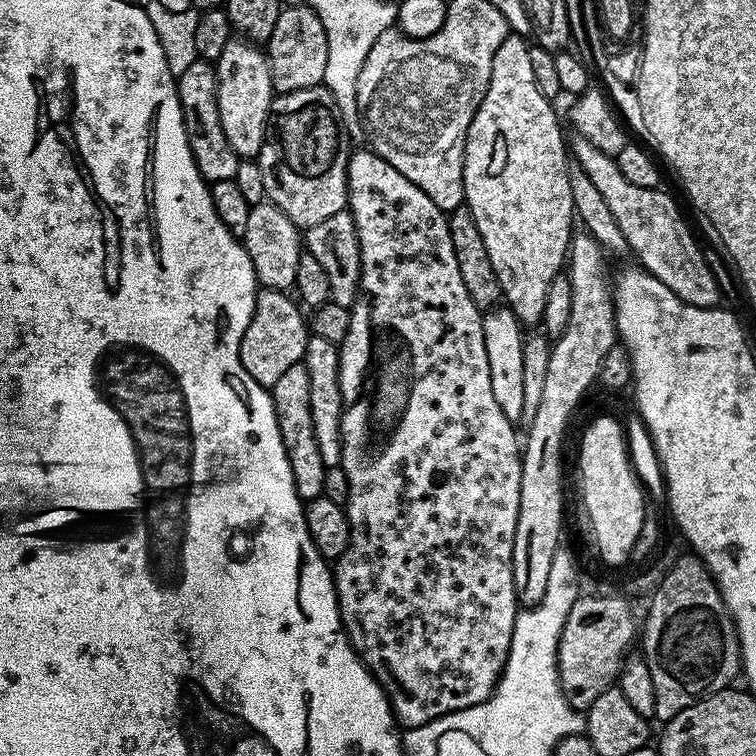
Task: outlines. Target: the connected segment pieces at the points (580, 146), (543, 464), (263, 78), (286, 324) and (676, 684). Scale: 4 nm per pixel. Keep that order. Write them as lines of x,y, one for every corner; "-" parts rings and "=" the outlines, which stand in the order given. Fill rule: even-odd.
576,136
573,141
570,144
571,159
580,164
582,170
586,170
590,182
594,182
602,198
606,198
606,206
610,206
614,222
618,222
626,238
628,252
636,255
640,259
637,261
647,272
654,274
658,282
670,286
670,290
674,290
682,302
699,308
717,307
721,303
720,284
699,242
692,237
675,198
667,196
660,188
634,186
634,182
628,181
622,175
622,170
618,170
615,159
602,154
594,142
586,142
586,138
581,136
=
580,230
573,235
566,261
566,275
570,278
570,286
574,290
573,304
570,309
570,322
566,322
566,330
555,337
550,354
550,366
546,366
546,383
542,389
542,402
538,402
538,414
534,414
534,422
527,425
528,441
522,444
522,482
518,498
518,526
514,530
514,554
512,569
514,570
514,586
516,599
521,605
537,604
546,594
546,582
550,579
550,566
554,563
554,554
562,547
560,531
564,528
564,472
560,469
560,447
564,444
564,431
568,428
568,419
572,411
580,404
580,399
588,392
588,387
597,383
602,366
602,358
617,343
616,307
612,305
612,284
610,272
604,265
606,253
594,237
=
233,38
226,42
222,58
214,62
218,82
218,114
222,118
222,130
226,130
226,139
242,158
259,157
274,95
267,55
256,48
259,47
255,43
243,38
=
260,288
257,291
254,314
240,343
242,366
246,374
254,378
254,382
271,386
278,382
278,378
282,378
283,372
290,370
290,366
303,361
310,324
300,311
301,305
288,292
279,292
273,288
=
682,554
669,573
662,578
662,582
657,586
656,591
651,593
650,601
652,605
648,608
648,617
642,620
642,644
644,640
644,649
642,655
644,660
650,666
650,678
654,682
654,710
656,711
655,719
660,722
666,722
670,718
674,718
674,714
682,714
682,710
686,710
686,706
694,706
694,702
698,702
703,696
709,692
720,692
724,688
729,687
733,683
735,676
739,677
742,672
740,663
740,639
736,633
736,622
732,619
732,615
728,613
728,607
724,604
724,599
720,593
720,587
712,581
712,576
708,572
708,566
701,557
695,554

